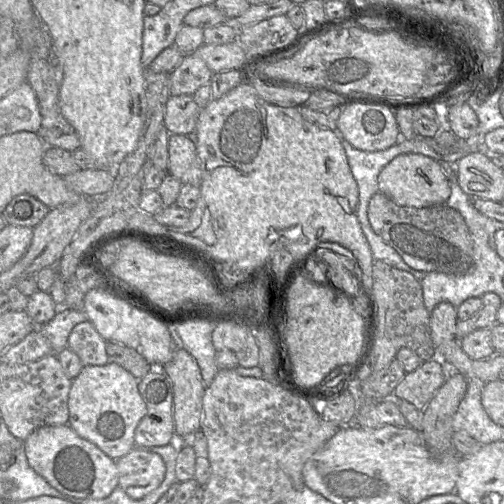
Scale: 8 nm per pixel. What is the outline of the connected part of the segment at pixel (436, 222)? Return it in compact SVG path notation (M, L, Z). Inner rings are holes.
M377 192L369 200L367 215L373 231L414 270L463 276L474 263L469 229L461 214L445 204L424 208L400 206Z

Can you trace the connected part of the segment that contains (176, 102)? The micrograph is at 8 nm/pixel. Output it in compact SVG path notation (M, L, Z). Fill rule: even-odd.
M193 95L170 96L164 114L164 127L170 134L188 135L195 130L201 108Z

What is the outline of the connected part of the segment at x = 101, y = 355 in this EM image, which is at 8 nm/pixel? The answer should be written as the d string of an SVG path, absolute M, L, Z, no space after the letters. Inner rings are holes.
M90 321L78 323L73 327L67 346L78 355L83 365L104 365L109 361L106 341Z

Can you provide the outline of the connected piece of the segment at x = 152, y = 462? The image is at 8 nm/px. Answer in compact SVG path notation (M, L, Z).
M134 446L126 455L113 460L118 469L118 486L135 500L154 491L165 477L162 457L148 449Z

